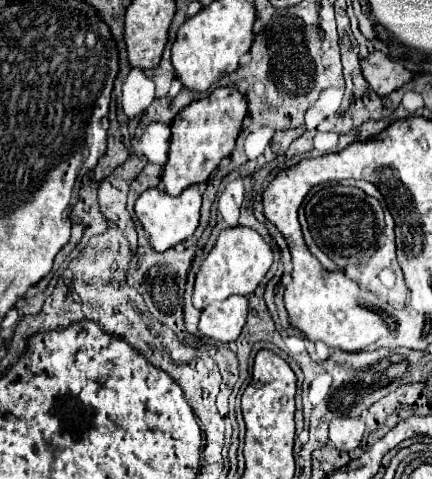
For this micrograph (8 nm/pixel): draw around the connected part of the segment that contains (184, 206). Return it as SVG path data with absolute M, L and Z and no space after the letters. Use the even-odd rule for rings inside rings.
M198 186L186 188L180 196L168 196L160 188L150 188L136 200L134 212L136 212L138 222L144 226L150 246L156 252L166 252L168 248L188 240L194 234L194 230L198 228L198 220L200 220L200 204L202 204L202 194Z

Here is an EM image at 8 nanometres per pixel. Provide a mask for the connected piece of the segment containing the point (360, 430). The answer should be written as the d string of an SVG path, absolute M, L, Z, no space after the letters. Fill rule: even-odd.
M334 418L330 422L330 442L338 450L358 448L364 434L364 422L360 418Z

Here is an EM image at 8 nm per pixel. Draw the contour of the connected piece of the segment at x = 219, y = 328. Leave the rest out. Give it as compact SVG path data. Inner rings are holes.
M230 296L222 302L212 302L202 310L198 330L202 336L218 342L234 342L246 324L248 300L244 296Z

